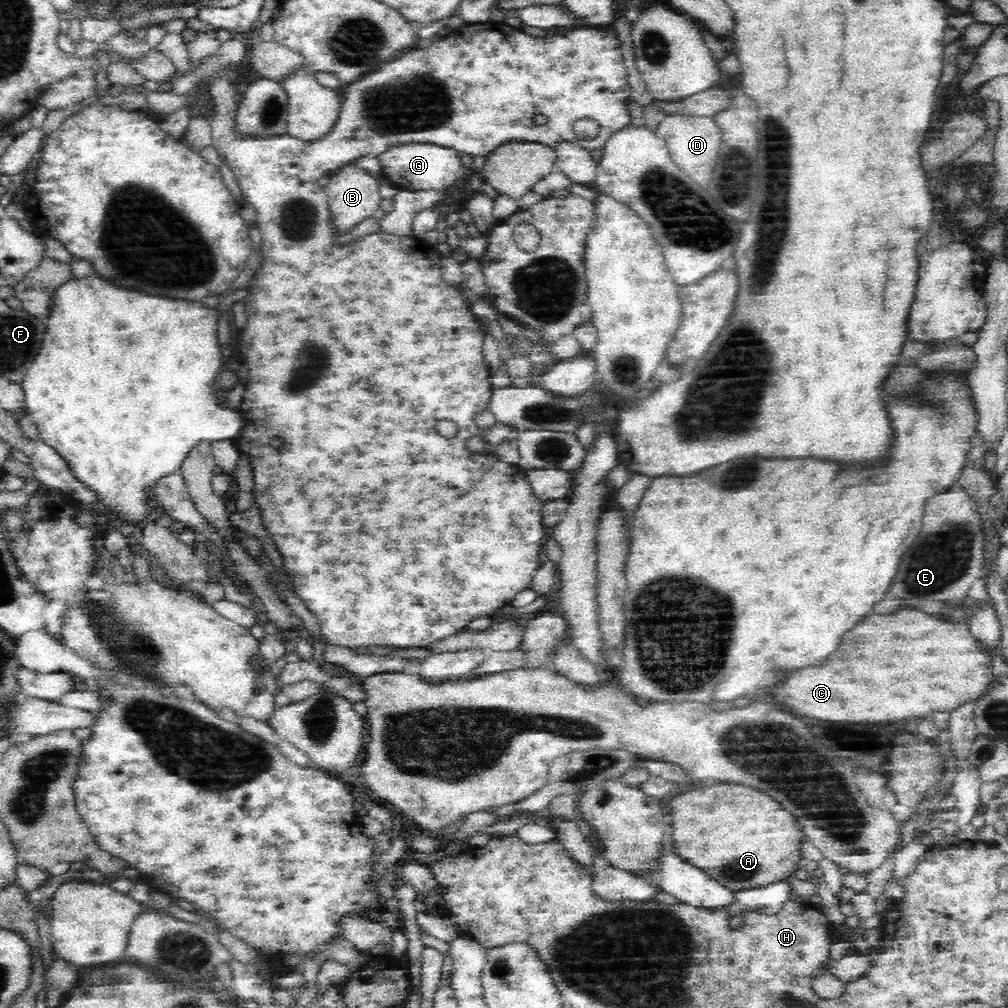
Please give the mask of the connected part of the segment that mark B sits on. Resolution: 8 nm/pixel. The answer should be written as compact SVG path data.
M354 164L342 165L330 173L330 182L325 187L325 194L328 197L329 209L336 229L340 232L348 232L356 224L372 217L383 199L379 194L380 183L374 174Z

